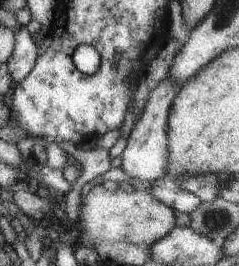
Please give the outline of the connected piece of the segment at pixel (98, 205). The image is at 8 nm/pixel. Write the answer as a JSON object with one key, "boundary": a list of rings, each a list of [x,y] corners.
{"boundary":[[[97,182],[91,192],[81,200],[79,218],[77,218],[77,226],[75,226],[77,228],[76,242],[89,242],[91,244],[93,240],[109,240],[109,242],[125,242],[151,247],[157,240],[163,240],[173,228],[177,227],[174,212],[175,210],[171,206],[167,206],[161,200],[153,198],[151,192],[146,192],[145,190],[125,192],[122,189],[111,191],[106,190]]]}

